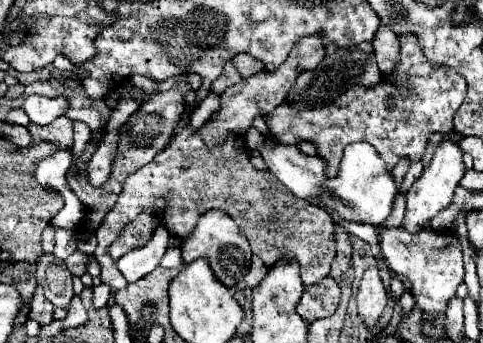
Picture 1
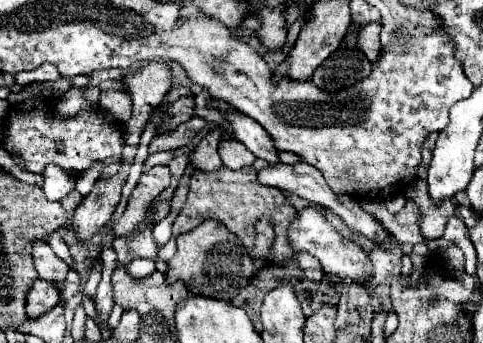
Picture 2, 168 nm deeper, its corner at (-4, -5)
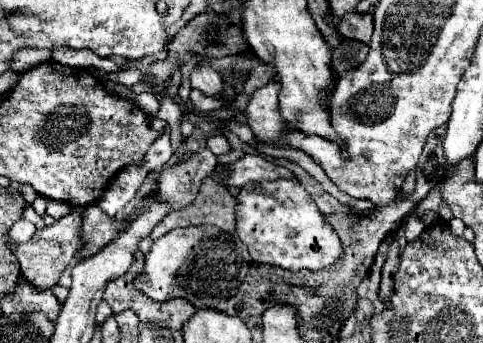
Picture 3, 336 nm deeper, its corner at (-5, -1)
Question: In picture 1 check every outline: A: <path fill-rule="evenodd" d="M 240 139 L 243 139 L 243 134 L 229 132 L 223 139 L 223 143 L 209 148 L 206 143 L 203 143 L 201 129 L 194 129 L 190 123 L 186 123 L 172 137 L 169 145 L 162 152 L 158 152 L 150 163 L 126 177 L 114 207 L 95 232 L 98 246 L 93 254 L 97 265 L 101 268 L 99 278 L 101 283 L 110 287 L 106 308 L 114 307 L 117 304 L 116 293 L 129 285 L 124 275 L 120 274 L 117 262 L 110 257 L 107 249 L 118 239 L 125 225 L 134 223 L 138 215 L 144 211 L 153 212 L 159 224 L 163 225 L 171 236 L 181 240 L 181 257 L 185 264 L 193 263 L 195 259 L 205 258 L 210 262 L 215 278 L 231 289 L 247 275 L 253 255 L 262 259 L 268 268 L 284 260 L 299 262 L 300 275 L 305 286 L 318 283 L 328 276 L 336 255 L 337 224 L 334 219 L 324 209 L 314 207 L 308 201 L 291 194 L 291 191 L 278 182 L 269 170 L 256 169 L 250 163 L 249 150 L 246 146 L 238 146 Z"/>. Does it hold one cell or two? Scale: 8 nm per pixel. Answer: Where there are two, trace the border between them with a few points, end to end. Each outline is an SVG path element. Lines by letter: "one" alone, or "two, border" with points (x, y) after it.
A: two, border (181, 240), (208, 210), (216, 208), (223, 210), (233, 220), (247, 239), (253, 254)

